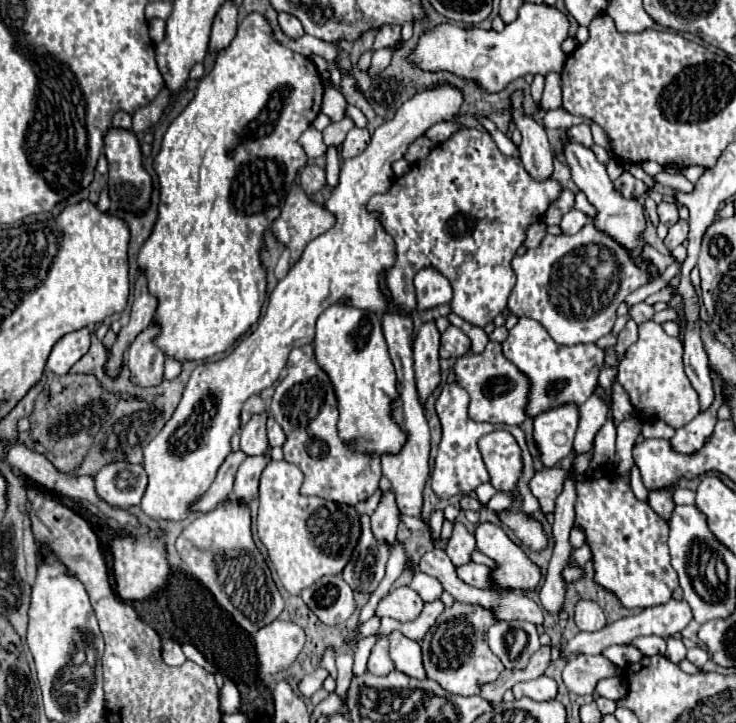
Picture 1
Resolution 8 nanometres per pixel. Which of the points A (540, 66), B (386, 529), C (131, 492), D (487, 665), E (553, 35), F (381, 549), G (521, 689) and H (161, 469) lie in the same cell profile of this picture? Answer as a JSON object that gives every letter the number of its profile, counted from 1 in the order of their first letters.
{"A":1,"B":2,"C":3,"D":4,"E":1,"F":5,"G":6,"H":7}

